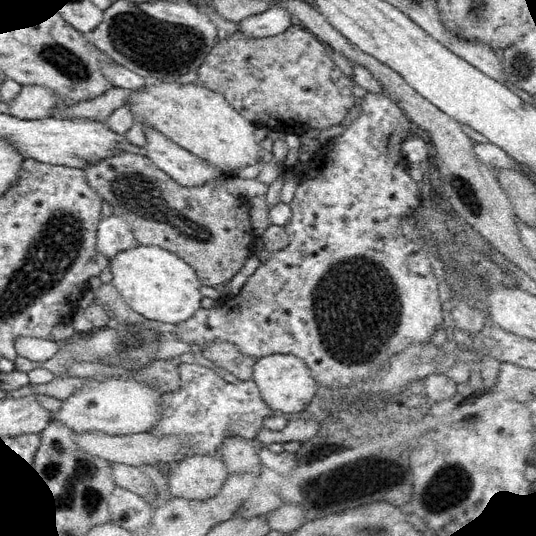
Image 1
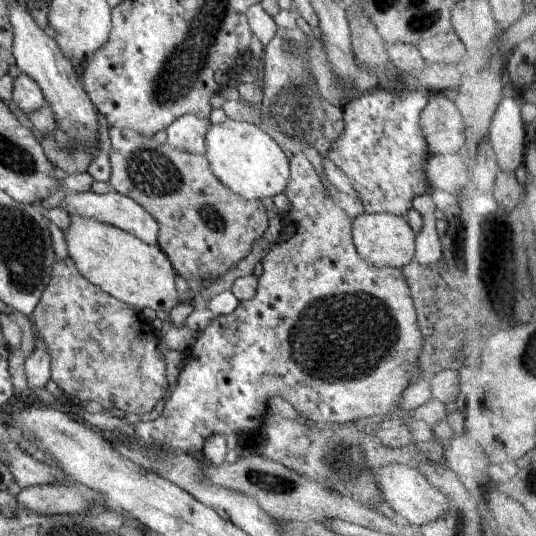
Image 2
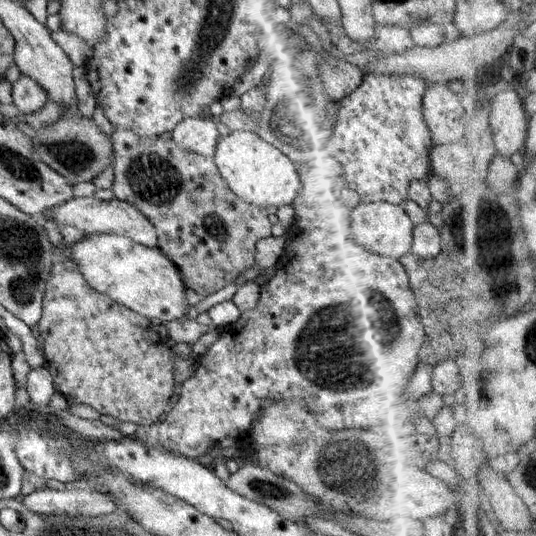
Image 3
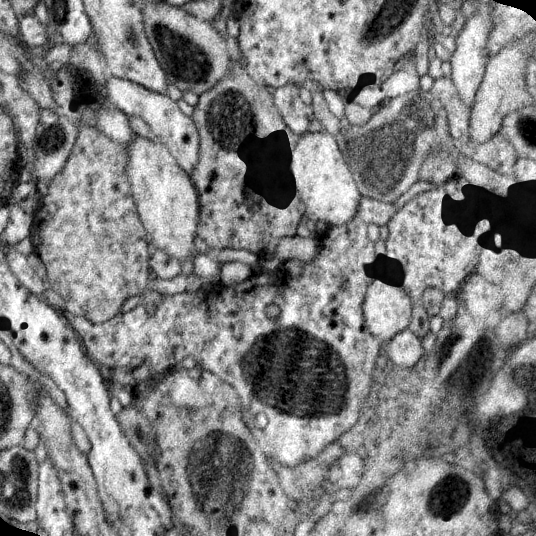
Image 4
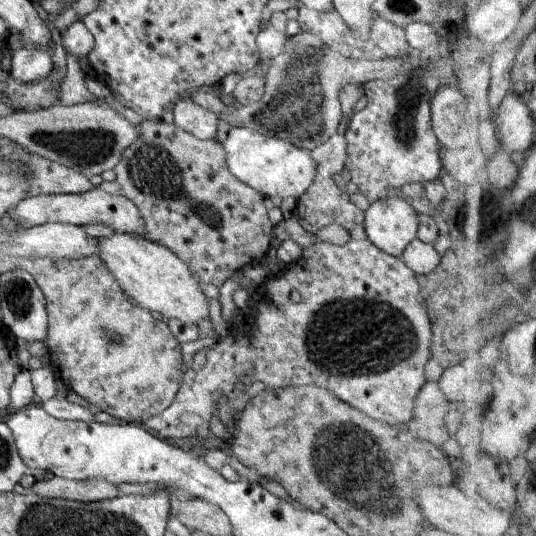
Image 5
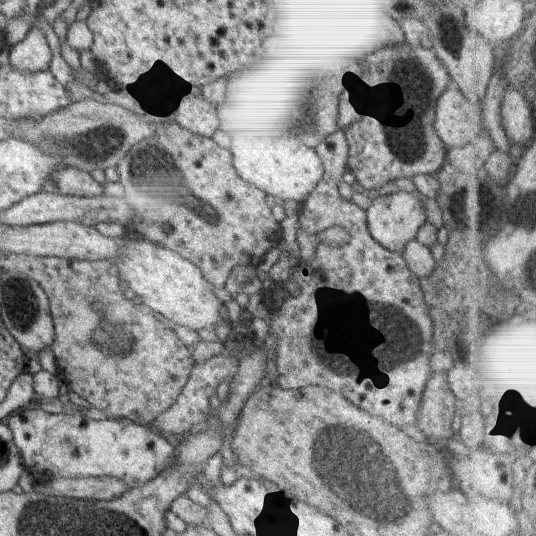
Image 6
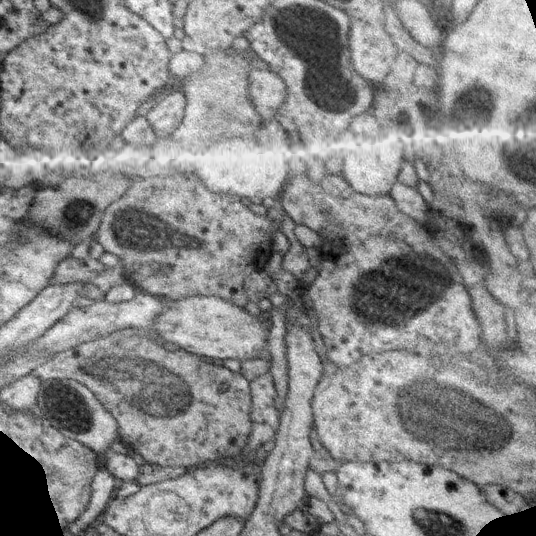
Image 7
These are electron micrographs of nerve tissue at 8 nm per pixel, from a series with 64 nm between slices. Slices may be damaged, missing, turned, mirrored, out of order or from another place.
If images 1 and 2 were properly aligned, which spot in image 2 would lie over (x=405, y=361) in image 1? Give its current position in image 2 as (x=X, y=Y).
(x=404, y=364)

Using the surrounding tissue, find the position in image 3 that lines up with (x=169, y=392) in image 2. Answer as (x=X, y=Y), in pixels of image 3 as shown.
(x=171, y=400)

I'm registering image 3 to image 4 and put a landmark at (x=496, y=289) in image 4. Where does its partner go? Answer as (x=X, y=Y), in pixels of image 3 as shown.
(x=463, y=144)

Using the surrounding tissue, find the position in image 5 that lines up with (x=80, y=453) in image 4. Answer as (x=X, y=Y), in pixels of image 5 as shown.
(x=224, y=528)

